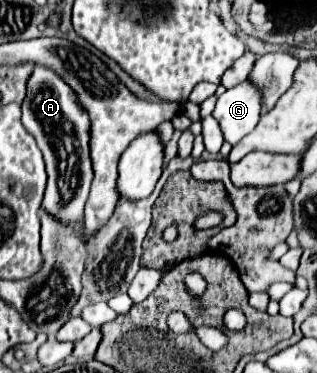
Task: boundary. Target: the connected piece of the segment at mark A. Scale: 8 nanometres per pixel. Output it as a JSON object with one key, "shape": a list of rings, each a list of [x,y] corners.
{"shape":[[[35,66],[23,100],[23,126],[35,138],[47,166],[47,188],[43,208],[65,224],[79,230],[83,206],[89,194],[93,170],[89,158],[89,116],[81,108],[77,94],[47,68]]]}

